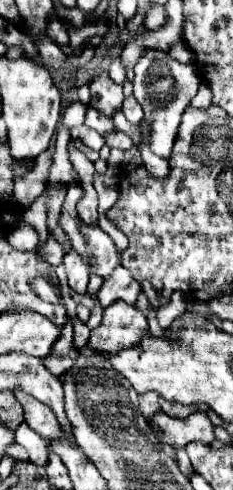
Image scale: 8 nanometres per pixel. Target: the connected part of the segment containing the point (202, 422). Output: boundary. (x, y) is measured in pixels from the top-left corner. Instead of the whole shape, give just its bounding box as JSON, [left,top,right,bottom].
[151,411,215,447]

